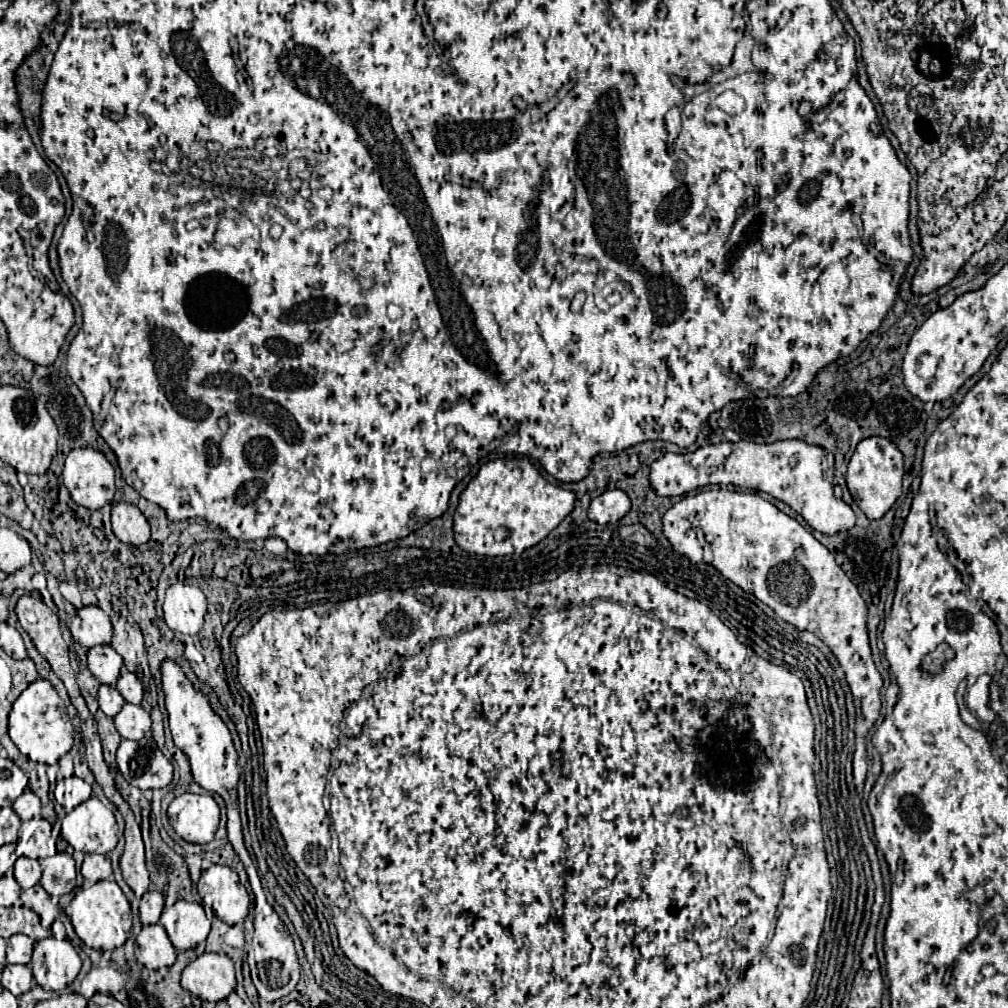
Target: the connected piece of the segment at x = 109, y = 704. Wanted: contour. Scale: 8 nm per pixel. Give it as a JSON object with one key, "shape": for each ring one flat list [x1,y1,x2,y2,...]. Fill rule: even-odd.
{"shape":[[101,684,99,688,99,706,101,710,107,714,107,716,115,716,121,708,123,708,125,700,123,696,117,692,115,686,109,686,109,684]]}

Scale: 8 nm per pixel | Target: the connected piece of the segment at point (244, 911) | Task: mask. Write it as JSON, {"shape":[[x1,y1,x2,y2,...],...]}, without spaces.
{"shape":[[229,866,207,868,197,882,199,896,227,924,243,924,249,914,249,894]]}

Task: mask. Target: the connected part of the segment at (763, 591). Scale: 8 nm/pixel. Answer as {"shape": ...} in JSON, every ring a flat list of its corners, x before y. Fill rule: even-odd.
{"shape":[[707,490,685,496,663,514,661,524,663,536,671,542,673,550,693,562,703,562,705,548,711,548,711,564,725,578,747,594,757,596,785,622,817,634,837,656,857,708,853,779,855,792,861,798,867,776,865,738,879,718,883,680,871,658,865,626,867,606,857,586,807,528,755,492]]}

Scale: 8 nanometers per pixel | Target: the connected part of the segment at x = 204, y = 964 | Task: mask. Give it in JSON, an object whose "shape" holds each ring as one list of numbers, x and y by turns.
{"shape":[[225,952,201,954,183,970,181,986,205,1002,225,1000,235,990,233,960]]}

